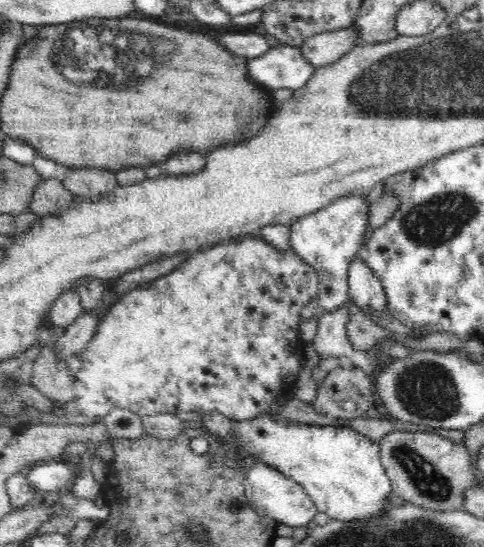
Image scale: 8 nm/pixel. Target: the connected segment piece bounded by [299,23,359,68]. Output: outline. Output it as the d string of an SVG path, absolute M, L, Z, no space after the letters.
M351 23L348 28L311 36L299 46L300 52L314 68L332 64L358 46L359 34L355 30L356 27L356 23Z

